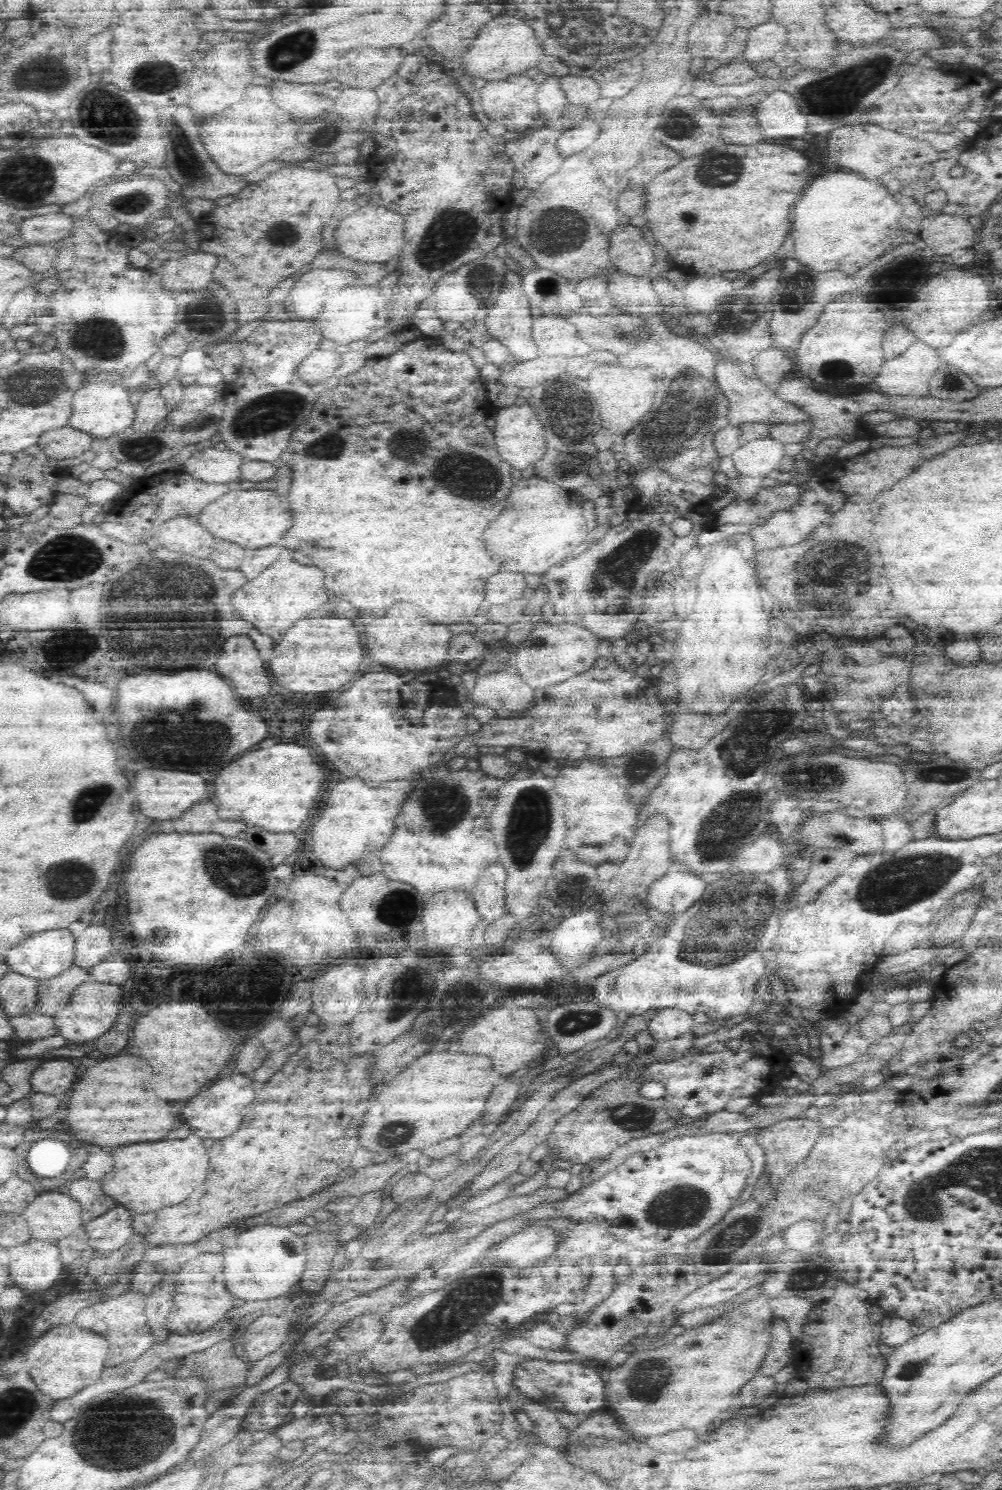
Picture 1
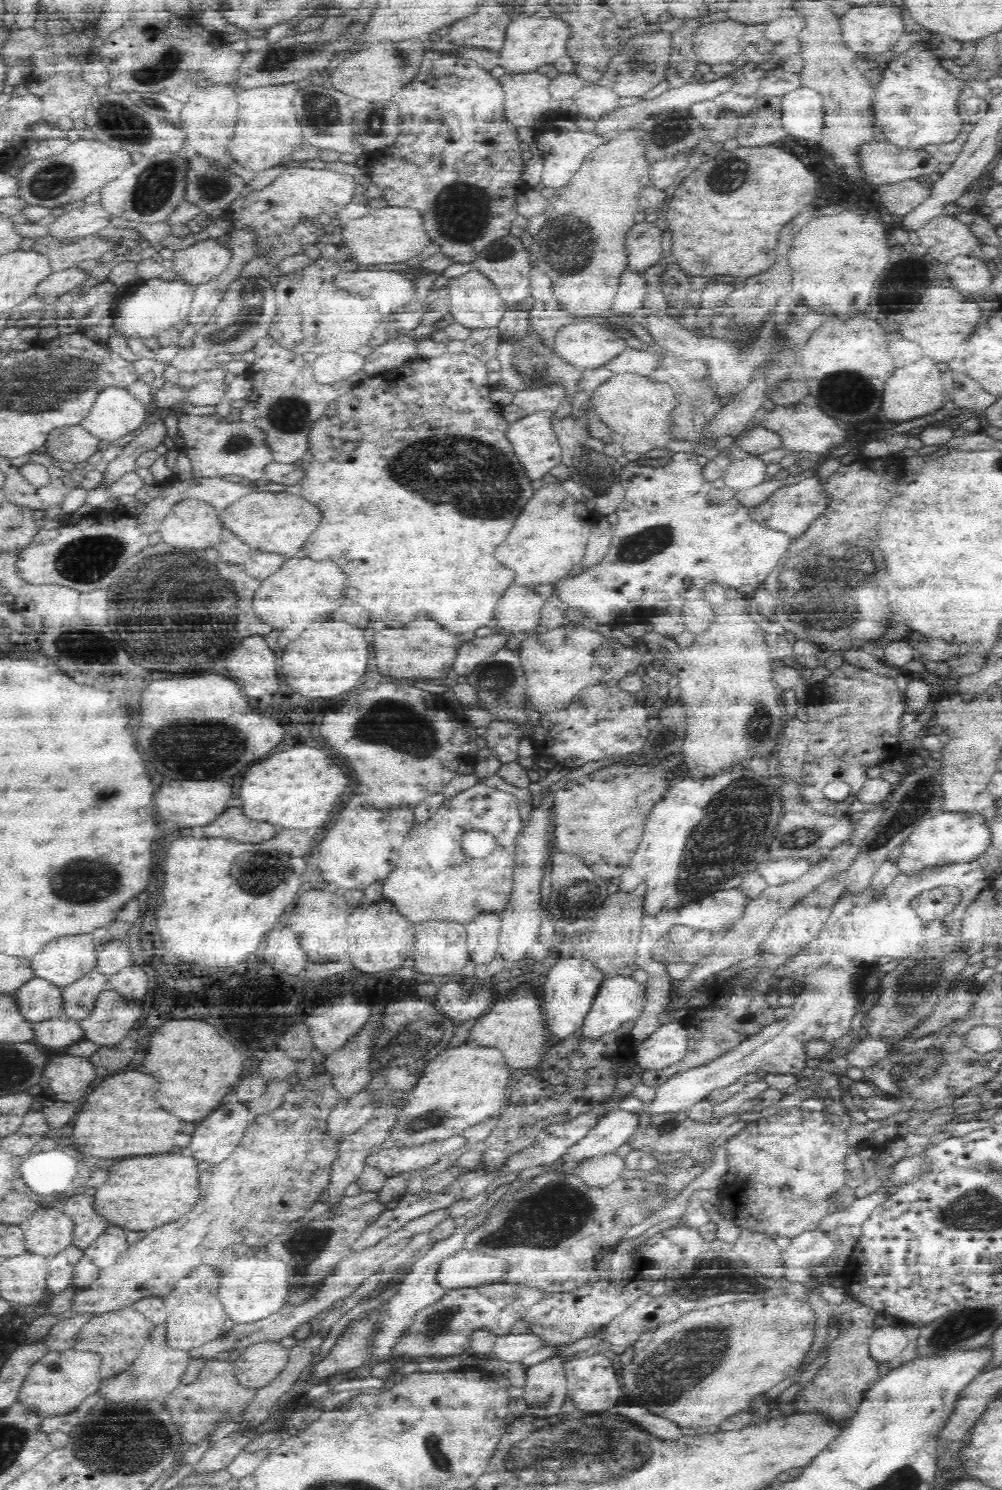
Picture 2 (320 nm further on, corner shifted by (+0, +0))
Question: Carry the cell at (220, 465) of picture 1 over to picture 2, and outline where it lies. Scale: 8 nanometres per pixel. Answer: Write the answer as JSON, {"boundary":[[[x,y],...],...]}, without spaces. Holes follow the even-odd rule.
{"boundary":[[[216,414],[201,416],[178,415],[177,428],[185,440],[181,449],[190,459],[196,477],[225,477],[239,481],[259,482],[263,479],[264,466],[272,462],[272,453],[266,447],[264,434],[259,428],[240,421],[227,423]]]}

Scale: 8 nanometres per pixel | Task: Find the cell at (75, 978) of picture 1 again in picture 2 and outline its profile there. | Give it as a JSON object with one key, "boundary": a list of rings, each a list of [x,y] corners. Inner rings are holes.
{"boundary":[[[94,969],[84,974],[78,981],[60,988],[62,1015],[76,1021],[88,1016],[98,992],[104,990],[106,980],[107,975]]]}

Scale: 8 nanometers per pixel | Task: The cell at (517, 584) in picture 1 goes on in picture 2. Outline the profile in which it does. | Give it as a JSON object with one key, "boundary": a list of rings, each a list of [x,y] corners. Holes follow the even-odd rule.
{"boundary":[[[511,583],[508,586],[494,610],[494,618],[502,630],[522,632],[541,630],[538,624],[537,610],[546,602],[539,593],[534,591],[533,586],[518,586]]]}

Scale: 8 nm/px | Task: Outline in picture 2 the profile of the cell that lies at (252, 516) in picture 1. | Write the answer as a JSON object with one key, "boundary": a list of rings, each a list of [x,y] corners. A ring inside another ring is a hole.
{"boundary":[[[254,488],[232,503],[218,516],[220,526],[244,540],[254,550],[280,552],[286,558],[292,558],[304,546],[320,522],[320,512],[312,504],[286,492],[272,493]]]}

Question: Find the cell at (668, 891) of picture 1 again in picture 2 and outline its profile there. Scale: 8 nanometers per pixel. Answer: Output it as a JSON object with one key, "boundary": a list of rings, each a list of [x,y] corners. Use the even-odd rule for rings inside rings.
{"boundary":[[[725,889],[714,892],[712,896],[706,896],[698,902],[690,902],[688,906],[669,906],[669,908],[661,909],[658,913],[651,913],[650,916],[644,918],[644,928],[642,928],[642,938],[644,940],[656,940],[656,936],[664,936],[664,932],[668,932],[672,926],[684,925],[694,930],[706,930],[714,933],[716,936],[726,932],[729,925],[733,925],[745,910],[745,903],[748,898],[740,889]]]}

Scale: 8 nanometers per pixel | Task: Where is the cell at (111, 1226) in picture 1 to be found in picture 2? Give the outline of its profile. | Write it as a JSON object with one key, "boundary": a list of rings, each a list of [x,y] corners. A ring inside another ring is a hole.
{"boundary":[[[110,1224],[92,1244],[85,1248],[85,1255],[103,1269],[114,1264],[119,1254],[124,1252],[128,1245],[124,1227]]]}

